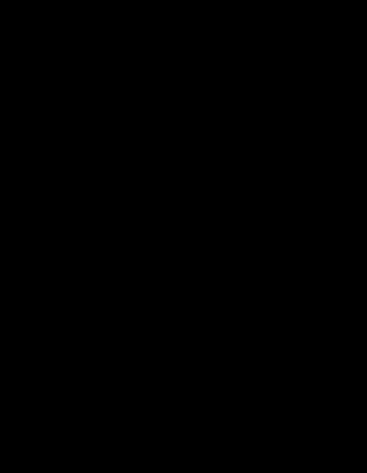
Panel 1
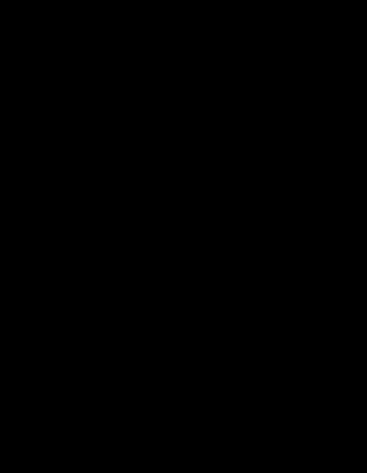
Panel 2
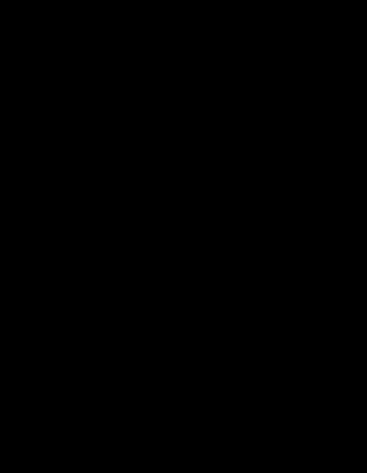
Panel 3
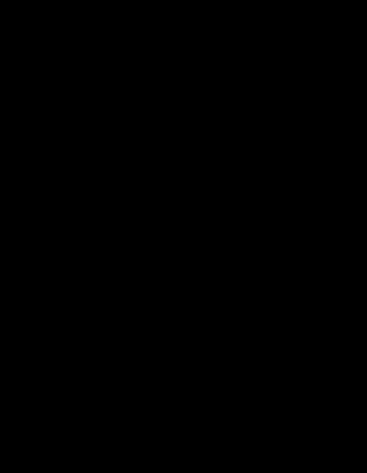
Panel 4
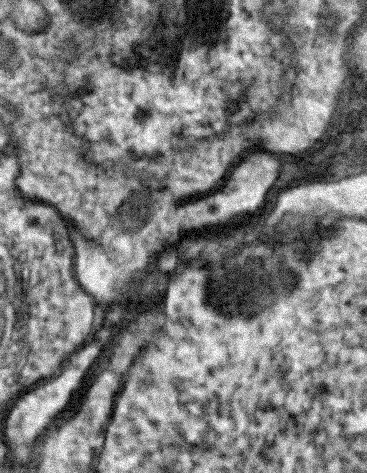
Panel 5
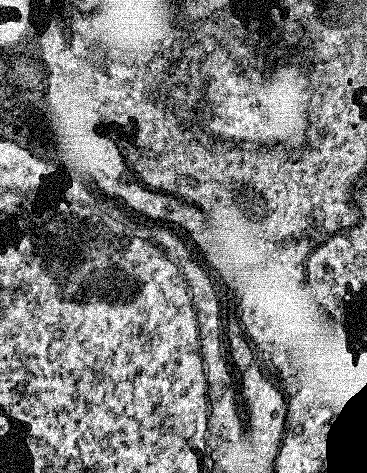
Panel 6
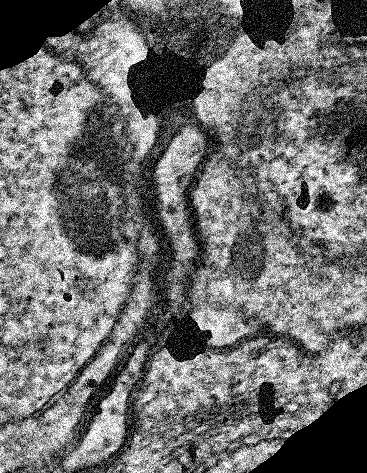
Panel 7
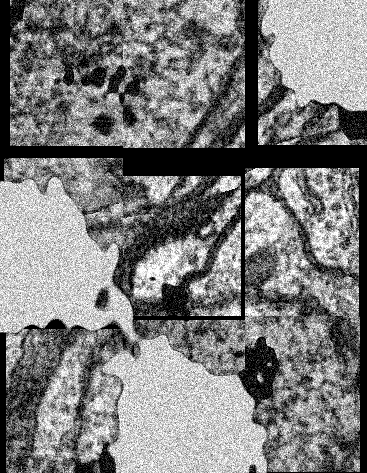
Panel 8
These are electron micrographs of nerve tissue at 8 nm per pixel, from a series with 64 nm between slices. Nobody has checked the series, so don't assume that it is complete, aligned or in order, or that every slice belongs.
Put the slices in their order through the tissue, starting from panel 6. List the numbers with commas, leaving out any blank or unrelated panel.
6, 7, 5, 8

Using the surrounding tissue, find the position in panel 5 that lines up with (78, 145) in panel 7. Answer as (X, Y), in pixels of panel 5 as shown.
(312, 255)

